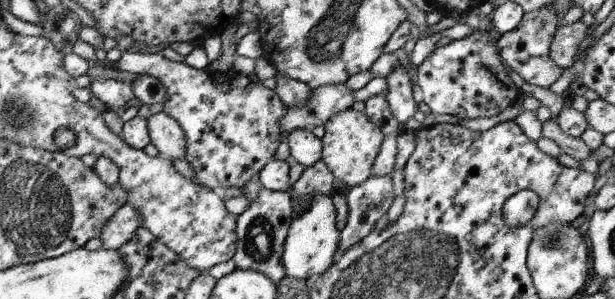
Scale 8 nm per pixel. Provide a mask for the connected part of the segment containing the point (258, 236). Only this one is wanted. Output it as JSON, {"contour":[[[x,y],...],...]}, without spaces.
{"contour":[[[262,186],[255,200],[249,203],[247,210],[236,217],[238,239],[236,253],[232,259],[237,269],[263,273],[275,283],[286,275],[281,255],[293,218],[290,198],[287,191],[272,191]]]}

